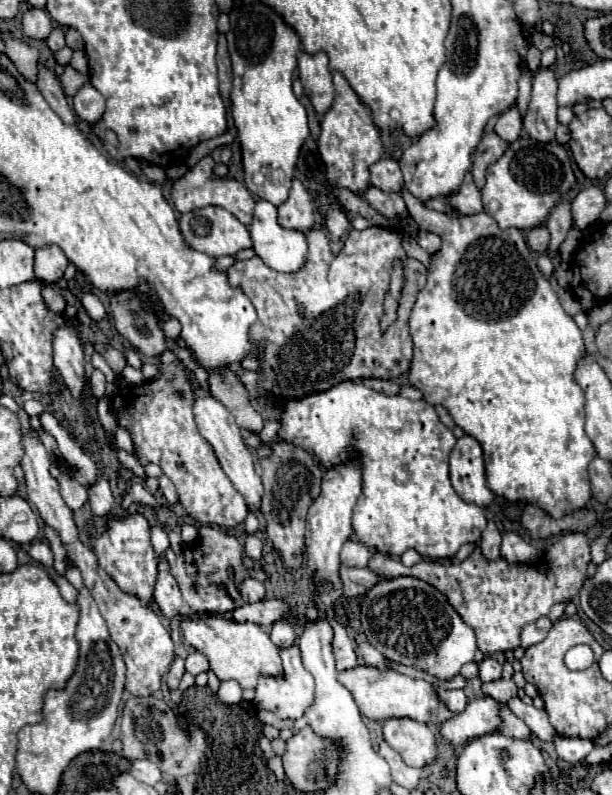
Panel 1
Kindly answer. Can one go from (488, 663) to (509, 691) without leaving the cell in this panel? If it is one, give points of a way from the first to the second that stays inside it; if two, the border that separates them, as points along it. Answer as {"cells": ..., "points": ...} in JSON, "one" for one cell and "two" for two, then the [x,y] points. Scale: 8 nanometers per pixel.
{"cells":"two","points":[[481,684],[501,680],[501,677],[503,676],[503,661]]}

